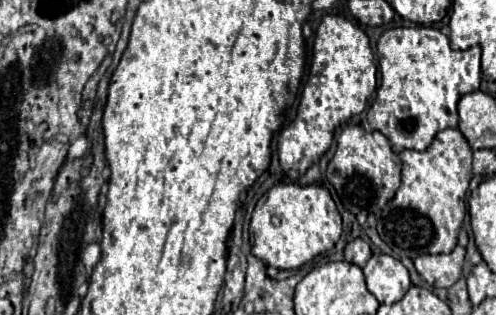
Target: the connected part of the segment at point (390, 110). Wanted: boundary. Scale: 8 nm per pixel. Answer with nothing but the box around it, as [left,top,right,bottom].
[368,26,480,154]

